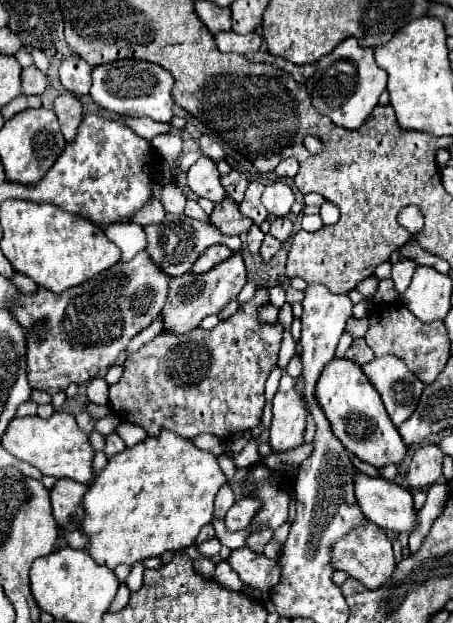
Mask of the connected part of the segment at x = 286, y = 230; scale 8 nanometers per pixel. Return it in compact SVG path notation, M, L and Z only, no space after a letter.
M276 217L270 225L270 235L276 237L280 243L284 243L292 233L292 221L288 217Z

